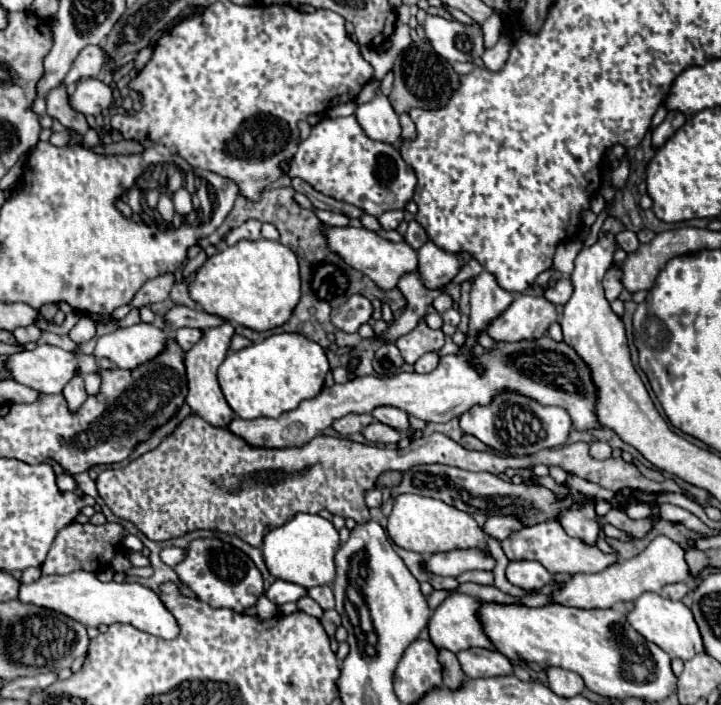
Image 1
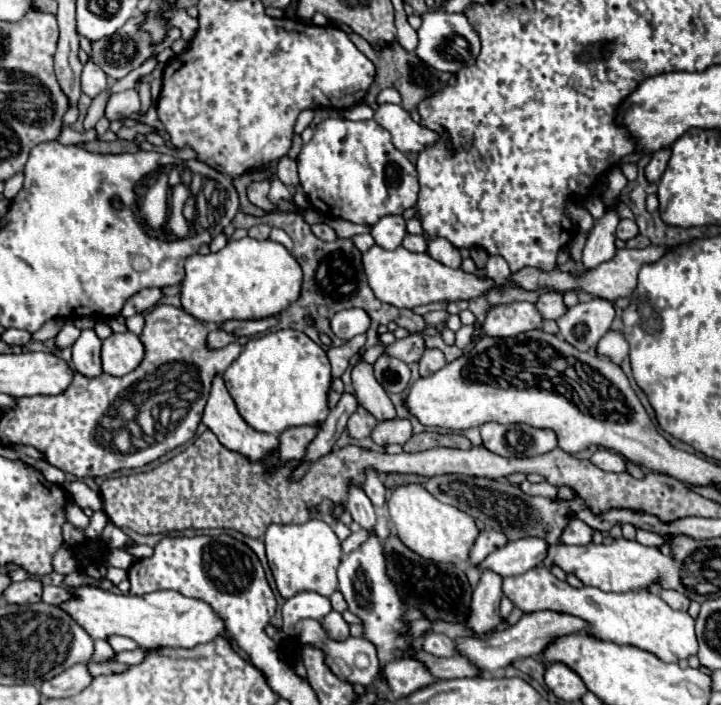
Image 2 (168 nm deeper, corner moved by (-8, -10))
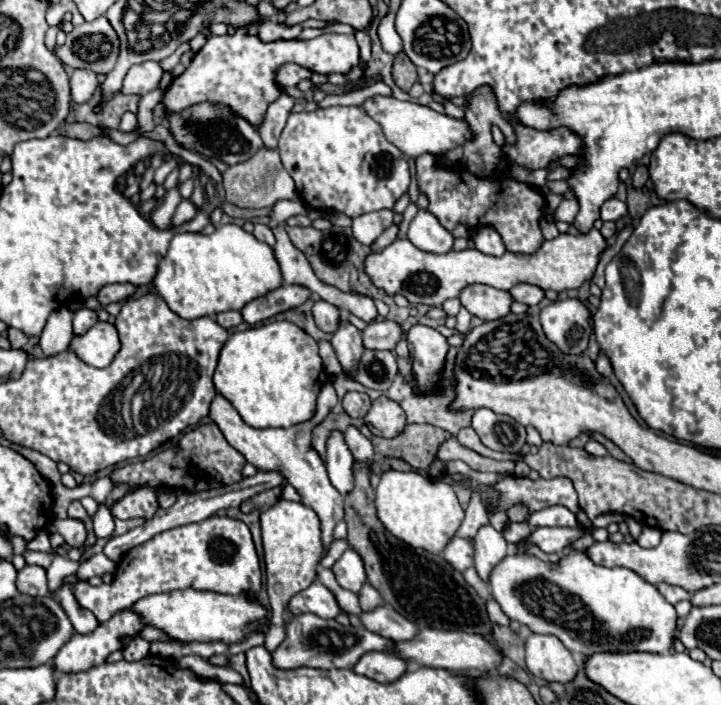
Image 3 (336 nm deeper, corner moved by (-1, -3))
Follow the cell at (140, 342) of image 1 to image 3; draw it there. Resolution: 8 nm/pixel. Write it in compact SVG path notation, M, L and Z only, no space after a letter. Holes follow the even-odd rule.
M96 322L88 332L74 336L68 348L82 362L96 368L106 368L112 362L112 356L120 350L120 340L110 322Z

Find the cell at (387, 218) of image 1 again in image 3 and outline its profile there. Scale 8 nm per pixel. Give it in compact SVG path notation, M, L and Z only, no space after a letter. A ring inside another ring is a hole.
M378 210L378 212L368 212L352 220L352 232L356 240L362 244L372 244L380 232L384 232L392 224L392 210Z

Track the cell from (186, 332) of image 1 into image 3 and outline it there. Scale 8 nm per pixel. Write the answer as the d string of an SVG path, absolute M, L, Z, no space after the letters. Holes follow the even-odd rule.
M230 310L230 312L220 312L218 314L218 324L226 330L238 326L242 322L242 312L240 310Z

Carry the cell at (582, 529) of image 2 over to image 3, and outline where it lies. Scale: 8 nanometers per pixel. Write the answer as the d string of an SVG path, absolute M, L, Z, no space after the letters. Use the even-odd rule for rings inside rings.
M552 506L552 508L546 508L544 512L534 512L530 514L528 522L532 526L576 526L578 520L576 516L564 508L564 506Z

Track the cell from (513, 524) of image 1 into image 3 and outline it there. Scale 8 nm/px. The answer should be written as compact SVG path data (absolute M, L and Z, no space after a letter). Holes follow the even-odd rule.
M454 536L454 538L448 542L448 546L444 548L444 558L446 558L446 562L448 562L454 570L464 572L466 568L470 568L470 566L474 564L472 542Z

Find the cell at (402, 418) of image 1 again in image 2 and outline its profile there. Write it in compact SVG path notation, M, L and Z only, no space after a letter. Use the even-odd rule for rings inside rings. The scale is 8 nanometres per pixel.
M359 361L353 367L353 387L355 387L355 395L359 405L363 405L377 421L389 421L389 419L397 419L395 407L389 401L385 389L377 383L377 379L373 377L373 367Z

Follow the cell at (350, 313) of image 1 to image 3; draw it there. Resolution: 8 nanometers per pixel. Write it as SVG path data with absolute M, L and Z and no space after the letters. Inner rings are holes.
M318 300L314 302L312 306L312 316L316 320L316 326L324 332L334 332L336 330L336 324L340 322L340 312L336 306L324 302L324 300Z

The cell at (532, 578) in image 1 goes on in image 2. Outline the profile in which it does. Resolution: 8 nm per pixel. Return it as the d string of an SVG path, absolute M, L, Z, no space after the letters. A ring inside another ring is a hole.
M539 565L531 571L515 577L503 579L503 593L513 601L515 607L523 609L525 613L541 611L541 609L553 609L553 611L565 611L571 615L577 615L589 623L589 633L603 639L613 641L617 645L633 645L643 651L649 651L657 655L665 663L679 663L679 659L689 659L691 655L697 655L699 643L695 635L695 621L687 611L673 611L657 593L651 591L627 591L627 593L603 593L595 587L583 587L575 589L567 581L559 581L547 567Z

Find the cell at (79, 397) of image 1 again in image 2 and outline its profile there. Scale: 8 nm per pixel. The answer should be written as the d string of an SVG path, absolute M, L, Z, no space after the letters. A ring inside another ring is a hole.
M93 329L81 331L81 337L73 345L73 367L83 377L99 377L103 373L101 365L101 339Z

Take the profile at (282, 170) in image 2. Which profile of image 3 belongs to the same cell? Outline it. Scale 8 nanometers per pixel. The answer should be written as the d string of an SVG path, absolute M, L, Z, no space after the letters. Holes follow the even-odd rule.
M280 96L278 100L274 100L266 114L264 114L264 120L258 128L264 144L268 148L276 148L278 146L278 138L280 138L280 132L288 120L288 114L290 114L290 108L296 104L296 98L292 96Z

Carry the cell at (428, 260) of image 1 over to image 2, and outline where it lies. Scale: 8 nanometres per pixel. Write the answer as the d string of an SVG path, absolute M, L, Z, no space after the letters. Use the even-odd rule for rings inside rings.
M441 237L429 241L427 253L429 253L435 261L439 261L439 263L451 267L451 269L459 269L459 267L461 267L461 261L463 261L459 249L453 247L447 239L441 239Z

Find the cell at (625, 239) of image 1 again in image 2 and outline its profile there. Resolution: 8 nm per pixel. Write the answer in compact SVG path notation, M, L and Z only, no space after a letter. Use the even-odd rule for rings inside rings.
M623 219L619 221L619 227L617 227L617 237L623 239L623 241L629 241L633 237L639 235L639 229L635 225L635 221L629 221L629 219Z

